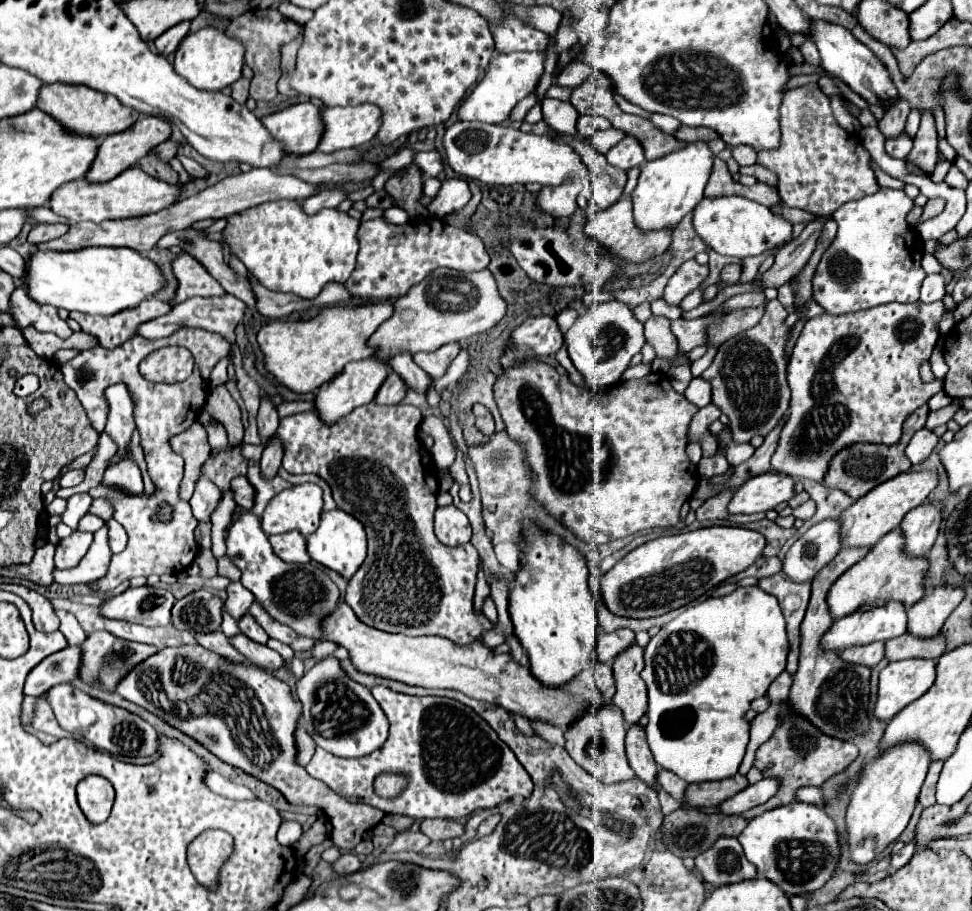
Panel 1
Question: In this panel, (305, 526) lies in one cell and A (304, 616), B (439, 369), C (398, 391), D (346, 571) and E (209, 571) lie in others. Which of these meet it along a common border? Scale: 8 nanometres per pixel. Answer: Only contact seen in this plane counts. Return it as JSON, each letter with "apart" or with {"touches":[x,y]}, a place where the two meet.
{"A":{"touches":[261,527]},"B":"apart","C":"apart","D":{"touches":[317,527]},"E":"apart"}

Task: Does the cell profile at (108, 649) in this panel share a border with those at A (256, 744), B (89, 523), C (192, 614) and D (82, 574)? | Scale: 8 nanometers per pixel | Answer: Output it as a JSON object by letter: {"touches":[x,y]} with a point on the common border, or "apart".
{"A":{"touches":[135,667]},"B":"apart","C":"apart","D":"apart"}

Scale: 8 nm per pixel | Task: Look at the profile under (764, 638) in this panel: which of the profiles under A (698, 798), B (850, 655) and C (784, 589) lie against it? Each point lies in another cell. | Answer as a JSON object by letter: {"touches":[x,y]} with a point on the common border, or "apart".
{"A":{"touches":[713,780]},"B":"apart","C":{"touches":[783,618]}}

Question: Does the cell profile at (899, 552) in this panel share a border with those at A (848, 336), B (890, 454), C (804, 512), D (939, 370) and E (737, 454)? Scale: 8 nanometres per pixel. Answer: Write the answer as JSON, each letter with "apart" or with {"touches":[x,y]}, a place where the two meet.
{"A":"apart","B":"apart","C":"apart","D":"apart","E":"apart"}

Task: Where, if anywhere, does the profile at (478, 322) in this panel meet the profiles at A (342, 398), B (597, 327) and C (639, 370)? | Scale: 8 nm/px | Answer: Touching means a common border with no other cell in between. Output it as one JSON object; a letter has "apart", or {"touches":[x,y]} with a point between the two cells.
{"A":{"touches":[380,359]},"B":"apart","C":"apart"}

